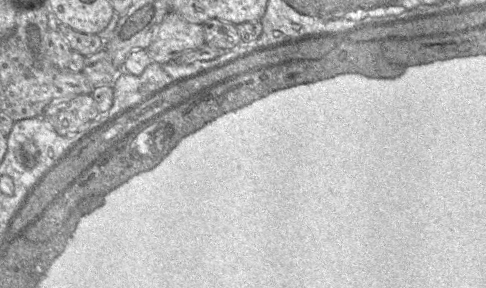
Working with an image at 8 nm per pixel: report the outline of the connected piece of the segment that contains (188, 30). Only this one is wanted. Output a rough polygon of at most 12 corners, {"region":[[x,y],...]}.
{"region":[[170,11],[146,49],[153,62],[175,62],[205,43],[201,24]]}

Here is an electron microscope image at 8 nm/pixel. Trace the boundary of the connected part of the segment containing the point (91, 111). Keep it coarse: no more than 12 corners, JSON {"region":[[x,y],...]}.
{"region":[[91,94],[52,101],[42,118],[57,134],[77,133],[98,115]]}

